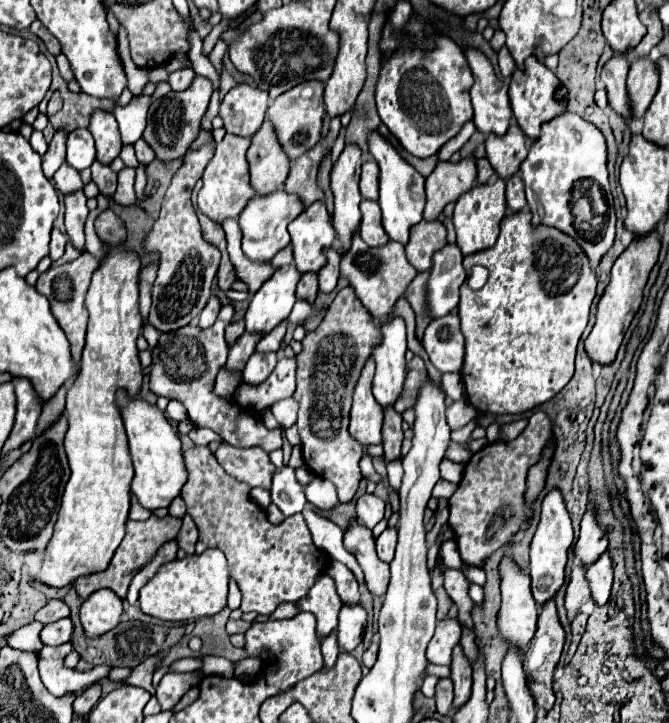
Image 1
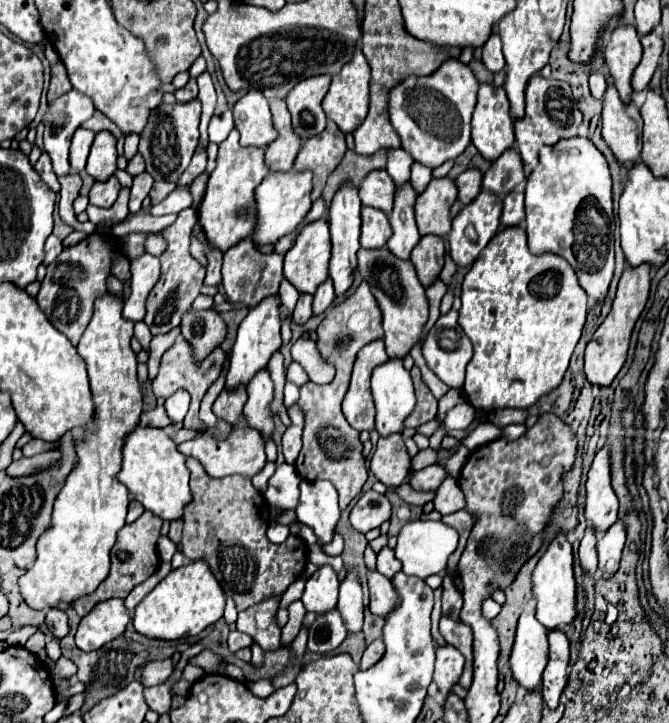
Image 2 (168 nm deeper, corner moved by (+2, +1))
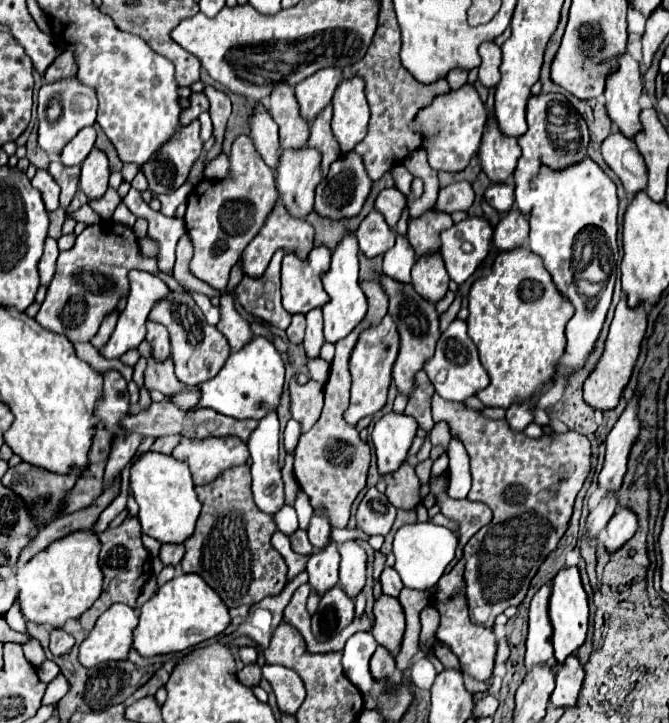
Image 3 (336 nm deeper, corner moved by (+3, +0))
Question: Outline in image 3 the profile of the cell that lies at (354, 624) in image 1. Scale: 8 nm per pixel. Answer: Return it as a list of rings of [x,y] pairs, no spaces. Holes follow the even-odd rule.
[[[350,540],[340,546],[340,582],[338,586],[346,592],[348,598],[356,598],[366,582],[366,552],[364,548]]]

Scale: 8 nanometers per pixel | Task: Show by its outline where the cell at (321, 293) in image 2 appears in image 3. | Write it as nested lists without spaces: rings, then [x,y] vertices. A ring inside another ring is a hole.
[[[314,308],[306,314],[308,326],[306,326],[306,336],[304,336],[304,348],[306,348],[306,356],[314,358],[320,354],[320,348],[324,344],[324,336],[322,336],[322,308]]]

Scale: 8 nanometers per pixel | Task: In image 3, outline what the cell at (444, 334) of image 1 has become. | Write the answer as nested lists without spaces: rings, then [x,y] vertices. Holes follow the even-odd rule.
[[[460,318],[452,320],[452,324],[446,328],[446,332],[442,332],[442,336],[438,338],[438,344],[436,344],[436,354],[424,364],[424,370],[430,378],[430,382],[434,384],[436,392],[440,396],[444,396],[446,400],[454,400],[454,402],[464,402],[468,396],[476,394],[478,390],[486,388],[486,384],[488,384],[488,374],[478,360],[478,350],[466,334],[466,322]]]

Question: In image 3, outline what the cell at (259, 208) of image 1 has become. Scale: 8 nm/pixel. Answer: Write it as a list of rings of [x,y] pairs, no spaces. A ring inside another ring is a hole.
[[[314,148],[282,152],[276,166],[276,192],[292,218],[304,218],[312,212],[314,190],[320,180],[320,156]]]

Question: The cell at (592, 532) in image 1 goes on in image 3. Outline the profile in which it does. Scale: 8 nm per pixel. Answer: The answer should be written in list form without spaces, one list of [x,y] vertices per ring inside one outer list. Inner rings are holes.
[[[632,400],[606,438],[604,466],[598,476],[600,488],[604,488],[608,492],[620,490],[622,478],[626,474],[628,452],[630,452],[630,446],[634,444],[638,432],[640,432],[640,420],[636,416],[636,400]]]

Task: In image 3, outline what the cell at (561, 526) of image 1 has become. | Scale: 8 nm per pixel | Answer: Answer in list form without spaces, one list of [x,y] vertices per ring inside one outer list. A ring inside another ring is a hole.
[[[562,566],[550,582],[550,602],[548,602],[548,618],[552,624],[552,646],[554,658],[562,662],[568,654],[576,652],[576,648],[584,642],[588,630],[588,600],[580,582],[580,574],[576,566]]]

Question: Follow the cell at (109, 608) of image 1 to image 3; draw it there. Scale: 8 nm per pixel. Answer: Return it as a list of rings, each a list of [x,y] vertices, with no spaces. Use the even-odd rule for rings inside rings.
[[[112,604],[100,614],[92,632],[78,648],[80,664],[90,668],[106,660],[122,660],[132,646],[132,630],[138,624],[138,612],[126,604]]]

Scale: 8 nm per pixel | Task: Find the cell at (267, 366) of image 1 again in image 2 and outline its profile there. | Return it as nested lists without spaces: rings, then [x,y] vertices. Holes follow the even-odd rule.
[[[259,371],[251,383],[247,385],[247,405],[245,405],[245,417],[249,423],[249,429],[255,429],[263,435],[263,441],[271,439],[273,435],[273,413],[271,413],[271,401],[273,401],[273,381],[267,371]]]

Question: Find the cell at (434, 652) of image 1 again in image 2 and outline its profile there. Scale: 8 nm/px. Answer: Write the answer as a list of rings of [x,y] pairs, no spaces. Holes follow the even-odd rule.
[[[451,645],[437,647],[437,661],[435,661],[433,681],[439,687],[441,705],[445,703],[447,695],[451,693],[451,687],[455,683],[459,683],[459,675],[463,671],[463,663],[465,663],[465,659],[463,659],[463,655],[455,647],[451,647]]]

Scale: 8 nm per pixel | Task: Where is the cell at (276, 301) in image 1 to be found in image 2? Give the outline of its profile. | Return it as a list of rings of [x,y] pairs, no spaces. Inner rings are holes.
[[[267,297],[257,307],[253,307],[249,311],[249,315],[243,319],[243,323],[239,327],[237,341],[235,341],[235,345],[231,349],[231,355],[229,355],[229,369],[227,369],[227,375],[225,375],[225,389],[227,391],[237,391],[239,387],[247,387],[247,383],[251,381],[247,377],[253,377],[259,369],[263,371],[263,369],[269,367],[269,359],[281,347],[279,327],[281,327],[279,299]],[[241,381],[247,381],[247,383],[241,383]]]

